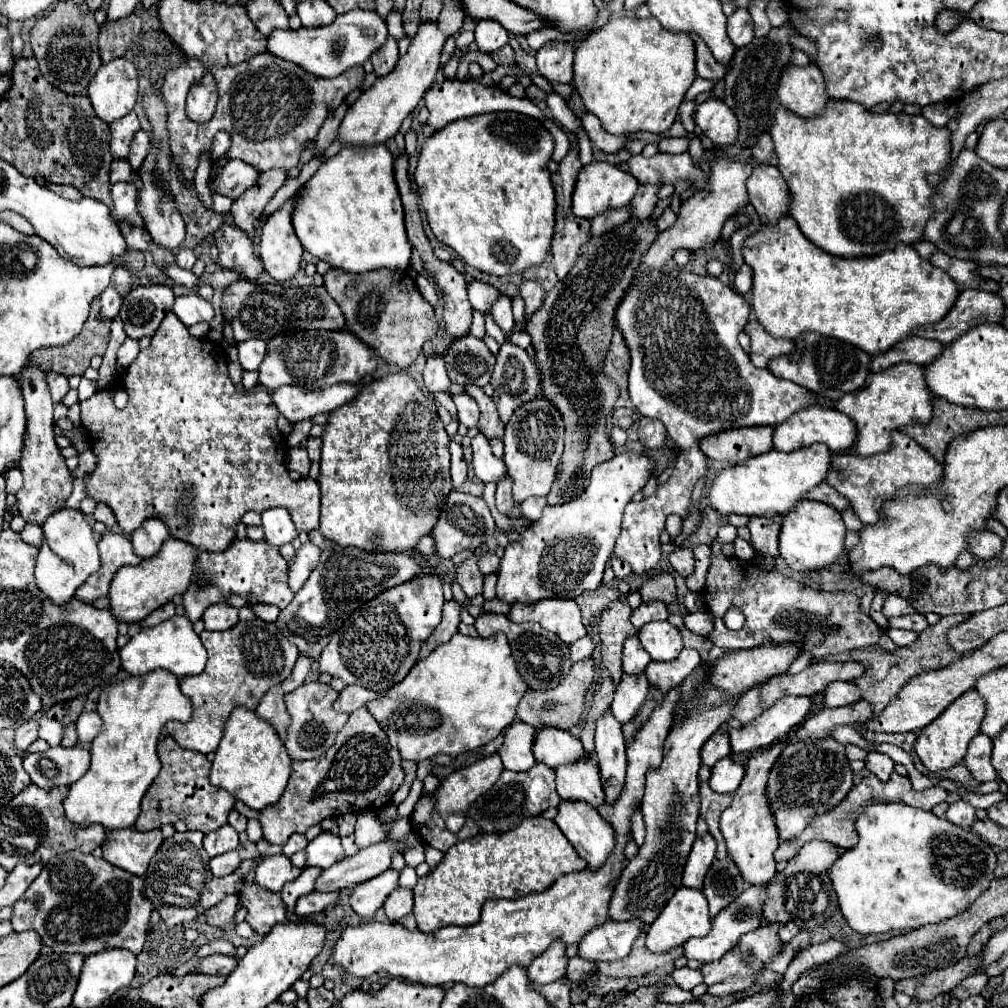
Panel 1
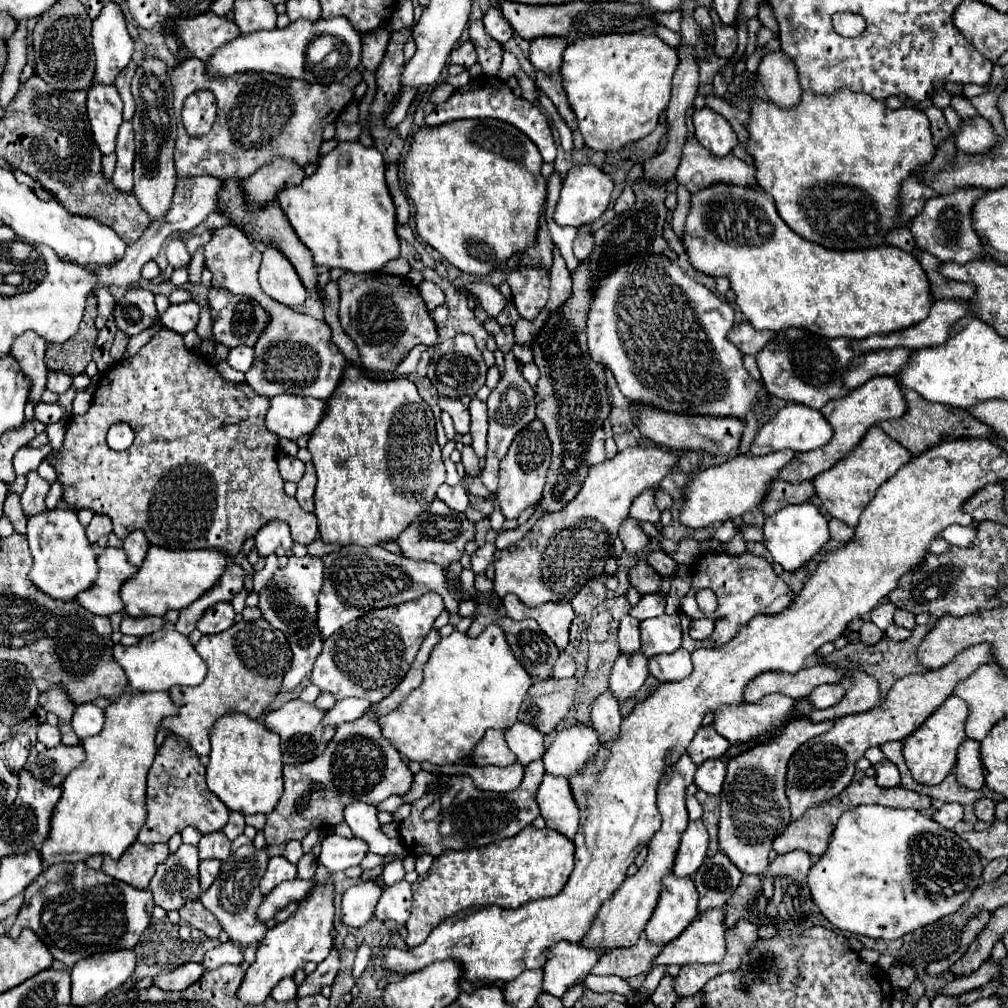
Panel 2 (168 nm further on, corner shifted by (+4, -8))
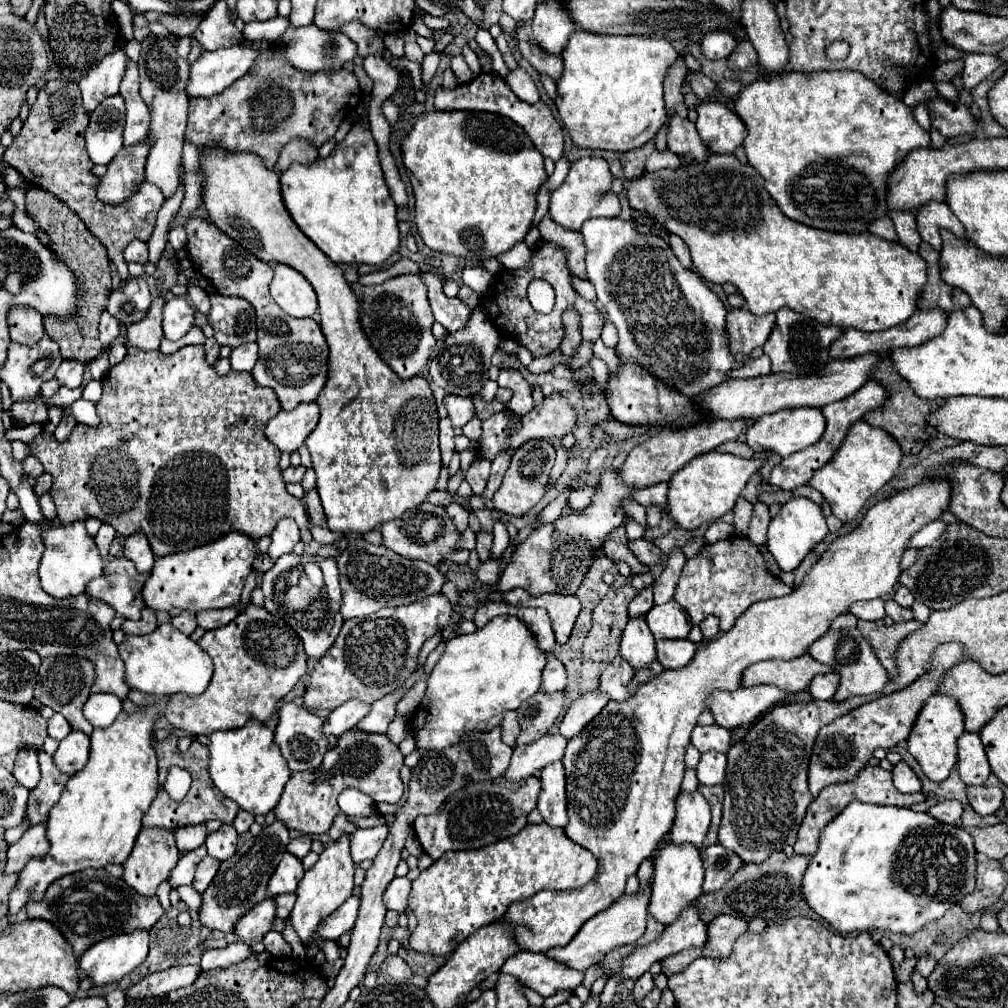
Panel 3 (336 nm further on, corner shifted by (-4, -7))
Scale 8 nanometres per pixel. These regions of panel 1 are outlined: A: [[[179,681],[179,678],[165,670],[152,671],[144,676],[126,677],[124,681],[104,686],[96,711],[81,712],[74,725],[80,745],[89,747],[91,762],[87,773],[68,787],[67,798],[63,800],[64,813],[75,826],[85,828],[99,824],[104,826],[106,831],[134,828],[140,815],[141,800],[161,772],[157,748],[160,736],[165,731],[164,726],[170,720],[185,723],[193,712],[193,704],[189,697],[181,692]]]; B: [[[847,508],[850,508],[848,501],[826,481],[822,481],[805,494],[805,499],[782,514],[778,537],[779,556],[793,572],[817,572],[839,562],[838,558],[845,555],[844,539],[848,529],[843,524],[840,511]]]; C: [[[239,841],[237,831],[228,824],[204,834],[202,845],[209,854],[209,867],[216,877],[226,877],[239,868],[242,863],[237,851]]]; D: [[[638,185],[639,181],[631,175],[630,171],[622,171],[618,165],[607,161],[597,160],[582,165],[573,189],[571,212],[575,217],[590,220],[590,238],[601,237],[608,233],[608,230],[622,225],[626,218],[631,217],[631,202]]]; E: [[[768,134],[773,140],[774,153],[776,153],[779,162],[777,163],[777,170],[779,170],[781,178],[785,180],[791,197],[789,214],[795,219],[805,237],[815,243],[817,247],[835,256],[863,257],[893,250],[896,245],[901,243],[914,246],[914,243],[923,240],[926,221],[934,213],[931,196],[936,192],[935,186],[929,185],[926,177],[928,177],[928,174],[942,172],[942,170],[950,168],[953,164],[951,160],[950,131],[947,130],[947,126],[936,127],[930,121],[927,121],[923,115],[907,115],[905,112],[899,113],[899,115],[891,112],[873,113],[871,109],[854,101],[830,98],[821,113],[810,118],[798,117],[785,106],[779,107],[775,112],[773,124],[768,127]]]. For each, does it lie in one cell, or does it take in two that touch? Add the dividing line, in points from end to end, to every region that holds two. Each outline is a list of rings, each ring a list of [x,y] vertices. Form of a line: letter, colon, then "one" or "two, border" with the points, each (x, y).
A: two, border (96, 709), (102, 723), (88, 745)
B: two, border (805, 499), (809, 498), (825, 502), (839, 511)
C: two, border (236, 850), (228, 850), (209, 857)
D: two, border (630, 203), (606, 208), (589, 219)
E: one

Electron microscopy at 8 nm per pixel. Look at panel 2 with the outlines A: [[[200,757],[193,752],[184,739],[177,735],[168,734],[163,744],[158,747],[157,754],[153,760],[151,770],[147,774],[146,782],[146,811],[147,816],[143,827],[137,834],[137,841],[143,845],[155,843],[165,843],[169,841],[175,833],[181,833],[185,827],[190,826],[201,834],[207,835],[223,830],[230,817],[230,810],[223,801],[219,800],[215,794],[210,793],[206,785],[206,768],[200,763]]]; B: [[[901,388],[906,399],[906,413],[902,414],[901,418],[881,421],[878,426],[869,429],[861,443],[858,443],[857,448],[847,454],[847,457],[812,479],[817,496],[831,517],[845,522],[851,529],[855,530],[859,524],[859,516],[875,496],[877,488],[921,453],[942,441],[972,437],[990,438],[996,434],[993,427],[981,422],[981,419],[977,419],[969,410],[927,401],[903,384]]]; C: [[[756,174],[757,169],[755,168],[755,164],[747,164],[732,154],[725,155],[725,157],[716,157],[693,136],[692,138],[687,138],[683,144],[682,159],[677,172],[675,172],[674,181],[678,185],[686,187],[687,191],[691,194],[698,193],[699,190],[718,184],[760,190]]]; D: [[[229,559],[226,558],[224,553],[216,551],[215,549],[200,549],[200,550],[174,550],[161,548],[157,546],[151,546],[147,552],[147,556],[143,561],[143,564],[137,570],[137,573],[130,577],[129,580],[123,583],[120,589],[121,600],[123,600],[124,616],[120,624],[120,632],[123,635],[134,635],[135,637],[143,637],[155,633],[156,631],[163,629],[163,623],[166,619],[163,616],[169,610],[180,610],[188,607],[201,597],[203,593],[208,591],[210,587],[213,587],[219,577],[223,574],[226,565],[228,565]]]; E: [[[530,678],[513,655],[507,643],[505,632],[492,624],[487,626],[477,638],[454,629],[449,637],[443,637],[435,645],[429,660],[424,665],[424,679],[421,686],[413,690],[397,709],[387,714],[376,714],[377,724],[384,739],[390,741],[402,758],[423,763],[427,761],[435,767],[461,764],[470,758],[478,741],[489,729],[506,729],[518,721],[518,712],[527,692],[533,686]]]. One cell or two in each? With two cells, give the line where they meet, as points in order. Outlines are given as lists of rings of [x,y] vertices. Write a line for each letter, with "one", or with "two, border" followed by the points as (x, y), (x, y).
A: one
B: two, border (877, 426), (899, 442), (914, 457)
C: one
D: two, border (124, 616), (157, 615), (162, 617)
E: one

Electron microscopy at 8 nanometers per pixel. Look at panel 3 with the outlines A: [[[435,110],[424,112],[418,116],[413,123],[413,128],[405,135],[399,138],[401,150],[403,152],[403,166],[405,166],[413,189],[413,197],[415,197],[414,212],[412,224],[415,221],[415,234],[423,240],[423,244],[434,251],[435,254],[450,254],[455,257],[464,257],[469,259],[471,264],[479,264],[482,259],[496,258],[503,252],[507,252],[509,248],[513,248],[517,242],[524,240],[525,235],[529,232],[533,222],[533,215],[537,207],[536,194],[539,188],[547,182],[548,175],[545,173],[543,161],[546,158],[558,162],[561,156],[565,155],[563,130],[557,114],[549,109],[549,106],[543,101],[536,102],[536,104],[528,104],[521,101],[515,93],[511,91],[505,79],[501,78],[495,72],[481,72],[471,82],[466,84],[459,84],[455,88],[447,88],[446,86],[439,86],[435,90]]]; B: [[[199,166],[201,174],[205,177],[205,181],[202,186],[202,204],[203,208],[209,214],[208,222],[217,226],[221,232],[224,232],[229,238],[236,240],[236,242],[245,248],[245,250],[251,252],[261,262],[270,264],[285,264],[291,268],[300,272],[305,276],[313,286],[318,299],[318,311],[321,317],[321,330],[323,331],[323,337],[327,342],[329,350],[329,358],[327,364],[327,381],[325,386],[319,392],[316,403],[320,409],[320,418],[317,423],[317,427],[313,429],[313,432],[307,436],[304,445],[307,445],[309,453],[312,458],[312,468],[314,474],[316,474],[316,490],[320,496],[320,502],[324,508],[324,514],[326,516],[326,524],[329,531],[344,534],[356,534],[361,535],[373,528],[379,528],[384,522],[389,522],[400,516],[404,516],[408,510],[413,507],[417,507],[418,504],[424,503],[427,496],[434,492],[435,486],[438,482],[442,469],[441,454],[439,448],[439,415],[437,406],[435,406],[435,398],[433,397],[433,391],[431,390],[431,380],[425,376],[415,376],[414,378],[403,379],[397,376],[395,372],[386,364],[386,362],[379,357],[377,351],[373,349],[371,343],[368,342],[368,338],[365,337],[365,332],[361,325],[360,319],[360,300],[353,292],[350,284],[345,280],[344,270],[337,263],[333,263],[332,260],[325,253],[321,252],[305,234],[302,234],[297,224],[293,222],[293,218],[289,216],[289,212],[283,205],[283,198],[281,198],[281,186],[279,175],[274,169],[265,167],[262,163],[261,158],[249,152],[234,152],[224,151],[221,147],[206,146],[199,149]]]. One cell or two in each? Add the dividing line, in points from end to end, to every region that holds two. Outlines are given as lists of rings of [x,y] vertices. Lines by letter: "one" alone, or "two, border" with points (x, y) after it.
A: two, border (435, 109), (483, 110), (506, 116), (522, 129), (544, 158)
B: one

